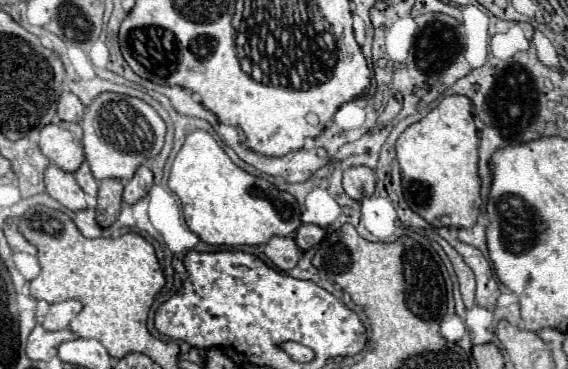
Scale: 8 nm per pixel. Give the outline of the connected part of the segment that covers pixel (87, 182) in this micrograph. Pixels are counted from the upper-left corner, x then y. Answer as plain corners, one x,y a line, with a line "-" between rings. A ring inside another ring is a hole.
84,162
84,164
74,172
74,178
76,178
76,182
80,184
80,188
82,188
86,194
96,196
96,192
98,192
98,180
94,180
94,176
92,176
92,172
90,172
90,168
88,168
88,162

